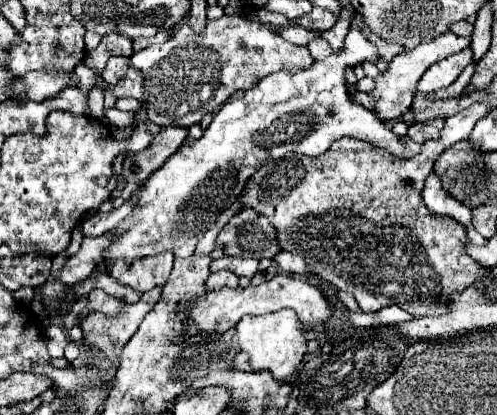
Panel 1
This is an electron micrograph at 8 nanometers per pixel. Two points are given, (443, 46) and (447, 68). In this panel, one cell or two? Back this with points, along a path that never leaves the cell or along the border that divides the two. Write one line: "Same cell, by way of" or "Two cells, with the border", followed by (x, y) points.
Two cells, with the border (418, 91), (422, 75), (434, 63), (450, 55), (455, 55), (470, 46)

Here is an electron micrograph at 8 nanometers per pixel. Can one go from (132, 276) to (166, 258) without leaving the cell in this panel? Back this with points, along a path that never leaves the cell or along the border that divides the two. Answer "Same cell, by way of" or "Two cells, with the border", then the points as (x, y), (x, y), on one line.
Same cell, by way of (149, 266)

